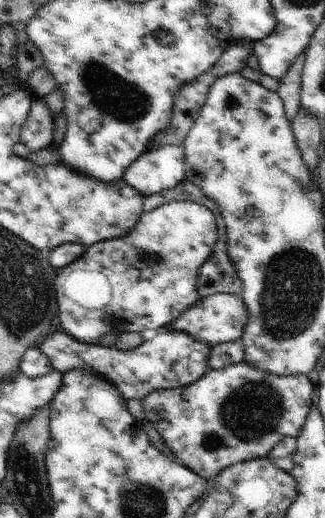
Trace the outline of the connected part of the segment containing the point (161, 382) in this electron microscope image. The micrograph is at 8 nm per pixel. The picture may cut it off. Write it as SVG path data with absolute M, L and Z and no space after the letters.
M167 328L157 332L155 338L135 345L129 351L105 348L98 344L79 343L66 333L55 331L38 341L35 346L47 356L52 368L59 373L72 369L89 369L109 380L127 400L143 401L154 391L189 387L200 380L209 369L209 358L213 346L199 341L182 331L170 331Z

